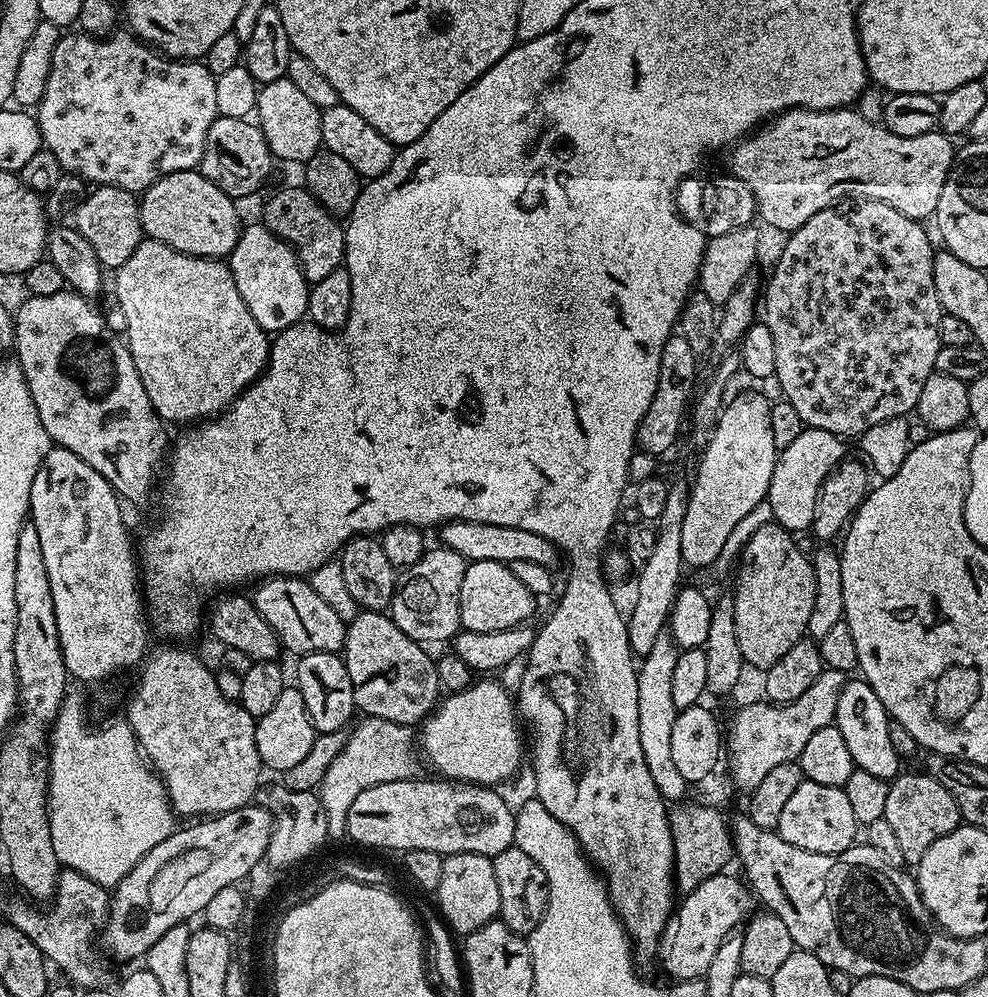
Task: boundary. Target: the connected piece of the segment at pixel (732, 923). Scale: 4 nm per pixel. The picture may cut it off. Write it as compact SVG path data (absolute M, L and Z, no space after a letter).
M721 874L706 878L706 882L697 884L691 892L683 897L684 901L679 901L670 923L665 927L664 934L660 938L658 949L658 961L664 967L664 972L672 976L673 981L692 980L704 978L710 968L710 962L714 959L714 954L718 948L732 932L737 931L753 915L754 896L749 885L745 883L739 875L728 876Z

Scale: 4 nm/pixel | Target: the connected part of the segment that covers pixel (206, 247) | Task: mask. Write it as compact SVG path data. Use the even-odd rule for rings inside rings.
M198 170L166 174L142 193L139 202L140 221L144 227L145 237L162 242L182 254L205 256L208 260L226 258L234 250L242 231L240 216L236 213L237 201L218 190L218 186L214 186L214 182L207 180Z

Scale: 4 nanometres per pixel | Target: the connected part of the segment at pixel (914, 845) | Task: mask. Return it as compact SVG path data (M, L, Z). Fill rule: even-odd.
M924 770L901 771L889 783L883 820L890 822L890 830L894 830L894 838L898 838L898 847L902 849L904 864L908 866L919 864L922 854L926 854L926 850L930 850L930 846L934 846L938 838L950 834L962 823L958 802L954 802L950 790L946 790L942 782L938 782Z

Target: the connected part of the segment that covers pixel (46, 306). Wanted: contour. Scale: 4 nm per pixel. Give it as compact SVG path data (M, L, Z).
M65 290L58 294L50 294L50 298L28 296L25 301L25 304L20 309L15 309L14 312L14 323L16 325L14 359L20 365L22 374L26 378L26 386L30 386L30 398L34 398L34 402L38 406L38 418L42 418L42 426L46 426L46 434L52 439L53 445L78 454L78 458L82 458L82 462L94 466L94 470L98 470L98 474L102 474L102 478L106 478L110 482L110 486L116 491L121 501L128 503L129 500L132 504L142 503L151 494L152 487L154 487L153 492L157 487L158 477L166 464L166 453L170 448L170 436L168 440L167 434L164 433L164 428L166 429L165 421L161 420L160 415L154 410L154 406L146 394L146 386L142 386L142 378L138 378L138 370L134 366L134 358L130 354L125 337L121 333L119 336L100 317L99 310L92 305L95 303L89 297L80 295L79 292Z

